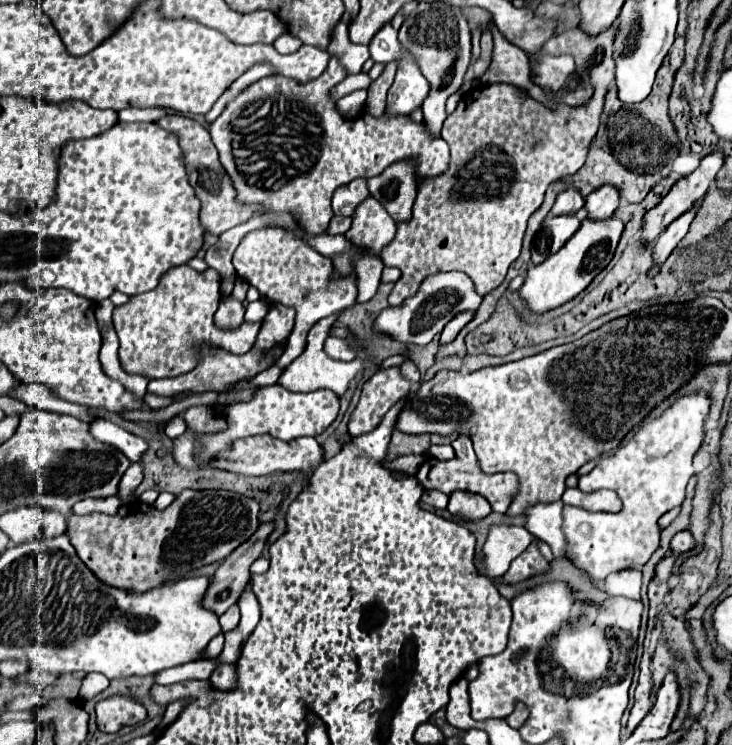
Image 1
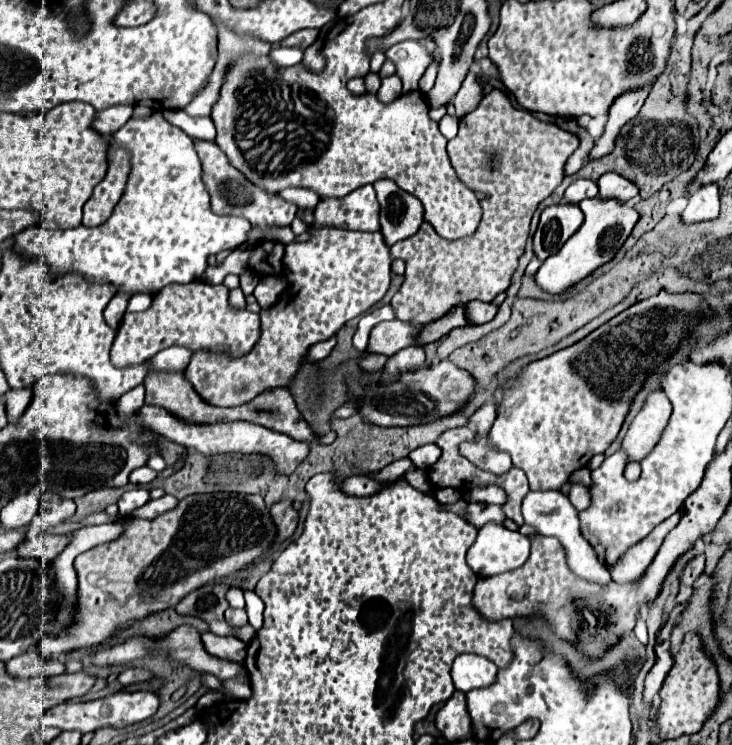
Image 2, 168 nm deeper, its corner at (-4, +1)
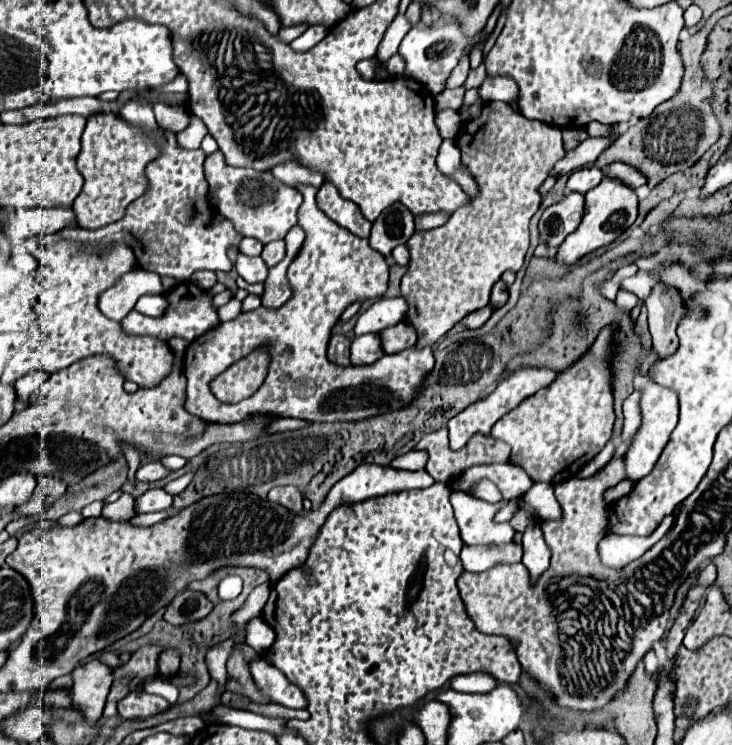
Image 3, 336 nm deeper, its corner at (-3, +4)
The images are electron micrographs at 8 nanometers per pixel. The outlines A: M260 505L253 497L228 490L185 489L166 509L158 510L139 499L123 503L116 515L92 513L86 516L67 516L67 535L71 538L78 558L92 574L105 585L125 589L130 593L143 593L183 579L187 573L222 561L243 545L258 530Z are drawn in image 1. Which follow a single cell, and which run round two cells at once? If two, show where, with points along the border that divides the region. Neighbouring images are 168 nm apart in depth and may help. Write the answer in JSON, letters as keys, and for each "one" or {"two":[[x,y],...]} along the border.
{"A":"one"}

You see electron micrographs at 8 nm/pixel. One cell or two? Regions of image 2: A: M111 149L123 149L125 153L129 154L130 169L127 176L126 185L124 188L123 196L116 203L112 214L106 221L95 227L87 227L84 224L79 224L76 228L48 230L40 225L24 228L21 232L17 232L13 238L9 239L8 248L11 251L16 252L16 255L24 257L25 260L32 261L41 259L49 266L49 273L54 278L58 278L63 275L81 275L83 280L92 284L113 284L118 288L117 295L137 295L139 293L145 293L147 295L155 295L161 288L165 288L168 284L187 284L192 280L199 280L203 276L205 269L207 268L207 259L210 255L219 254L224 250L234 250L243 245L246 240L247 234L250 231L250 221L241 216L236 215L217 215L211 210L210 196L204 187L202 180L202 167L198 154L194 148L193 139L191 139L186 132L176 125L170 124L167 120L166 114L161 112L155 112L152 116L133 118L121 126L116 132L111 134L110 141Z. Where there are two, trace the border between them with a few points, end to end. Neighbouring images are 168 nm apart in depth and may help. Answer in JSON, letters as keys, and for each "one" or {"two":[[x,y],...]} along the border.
{"A":"one"}

